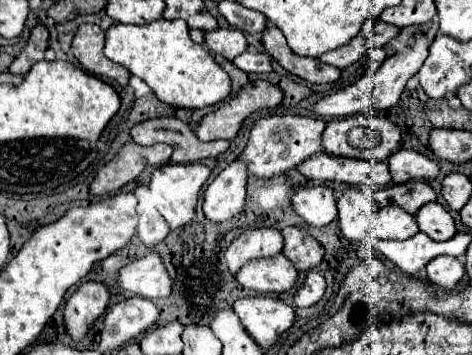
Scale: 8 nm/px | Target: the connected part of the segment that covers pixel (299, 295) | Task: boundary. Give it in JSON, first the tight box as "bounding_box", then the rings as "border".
{"bounding_box":[294,269,326,307],"border":[[[312,269],[312,271],[308,271],[302,287],[296,291],[294,303],[296,303],[296,307],[312,307],[314,303],[318,303],[322,299],[324,291],[326,291],[326,283],[324,283],[322,273]]]}

